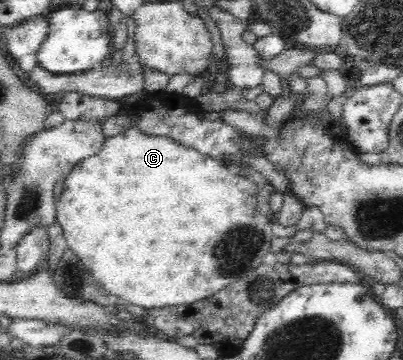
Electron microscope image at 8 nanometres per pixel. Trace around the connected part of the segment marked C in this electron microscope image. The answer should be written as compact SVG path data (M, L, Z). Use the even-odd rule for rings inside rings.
M137 128L125 129L118 135L107 137L95 155L78 161L65 177L63 184L62 195L56 201L56 218L67 240L68 249L83 263L93 280L105 291L109 291L110 296L117 299L125 297L123 302L137 305L146 311L184 306L208 299L229 283L235 283L249 271L257 269L271 250L274 237L271 235L269 222L258 210L258 198L263 194L263 191L259 191L259 183L235 173L227 165L211 159L208 155L175 143L171 138L155 137Z

